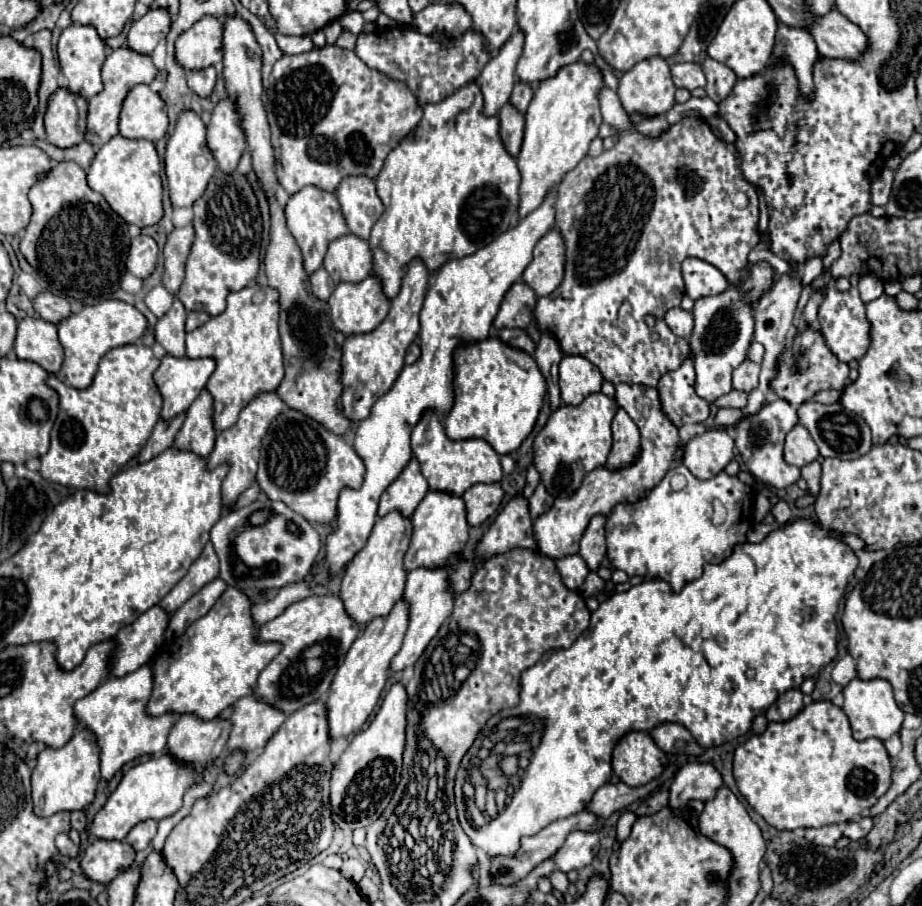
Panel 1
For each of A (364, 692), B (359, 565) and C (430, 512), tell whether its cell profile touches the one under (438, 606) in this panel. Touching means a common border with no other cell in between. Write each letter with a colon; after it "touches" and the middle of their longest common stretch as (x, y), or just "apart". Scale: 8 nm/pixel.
A: touches (403, 636)
B: touches (404, 587)
C: touches (428, 568)

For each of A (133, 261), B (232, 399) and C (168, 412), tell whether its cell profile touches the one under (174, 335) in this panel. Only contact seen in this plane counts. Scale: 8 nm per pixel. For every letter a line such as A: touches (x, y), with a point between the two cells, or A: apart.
A: apart
B: touches (185, 344)
C: touches (175, 356)

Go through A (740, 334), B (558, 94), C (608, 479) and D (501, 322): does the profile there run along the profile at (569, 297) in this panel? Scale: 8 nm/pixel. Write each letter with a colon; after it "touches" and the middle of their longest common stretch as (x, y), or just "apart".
A: touches (743, 278)
B: touches (569, 172)
C: touches (636, 384)
D: touches (533, 308)

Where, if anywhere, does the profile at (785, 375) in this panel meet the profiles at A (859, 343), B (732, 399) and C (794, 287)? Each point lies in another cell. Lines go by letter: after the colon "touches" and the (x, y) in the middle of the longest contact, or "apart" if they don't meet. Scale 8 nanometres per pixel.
A: touches (828, 346)
B: apart
C: touches (777, 368)

